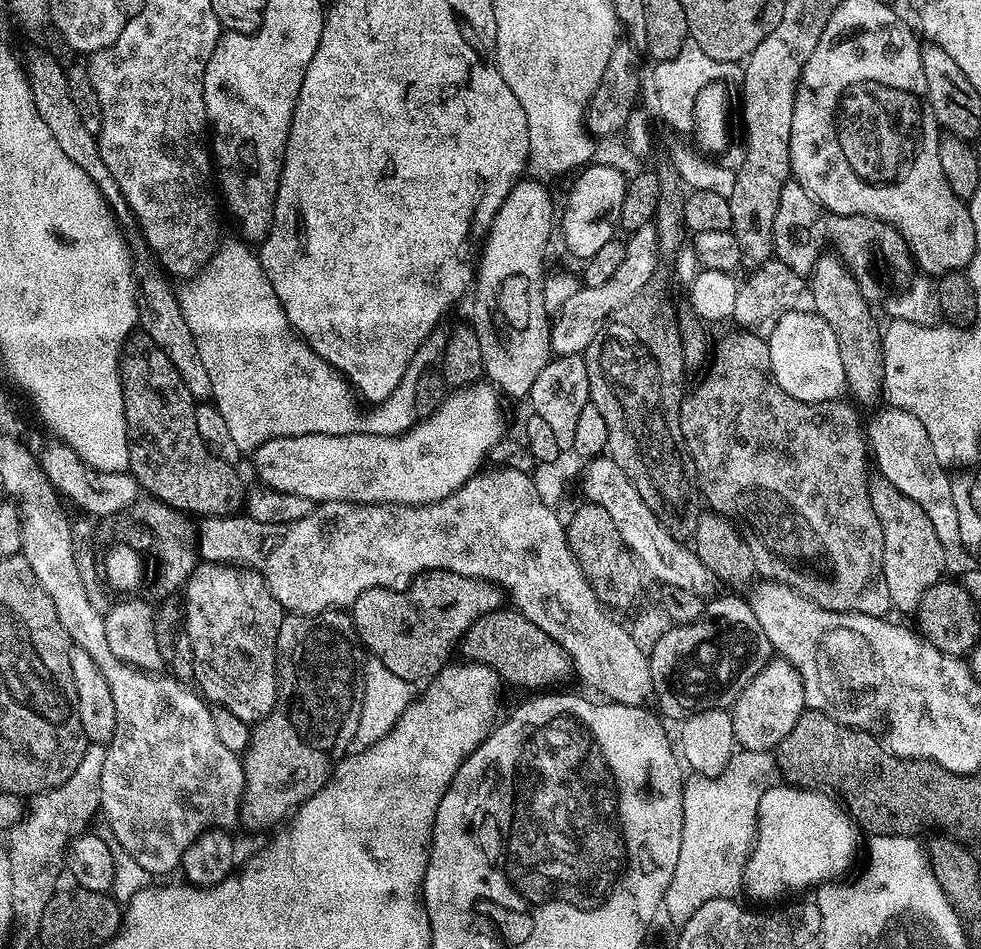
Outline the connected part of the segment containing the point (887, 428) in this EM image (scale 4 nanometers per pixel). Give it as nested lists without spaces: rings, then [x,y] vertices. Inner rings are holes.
[[[889,407],[880,413],[866,430],[868,446],[876,456],[879,475],[912,501],[917,502],[937,531],[938,540],[944,550],[952,554],[963,547],[960,523],[954,508],[951,475],[944,469],[934,453],[924,425],[916,416],[898,408]]]

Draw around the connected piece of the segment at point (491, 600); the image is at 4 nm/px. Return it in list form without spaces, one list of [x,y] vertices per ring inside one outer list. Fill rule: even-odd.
[[[433,568],[413,579],[403,590],[395,588],[371,588],[363,592],[350,605],[352,624],[356,628],[357,637],[365,649],[370,648],[372,654],[384,663],[394,674],[413,682],[427,682],[443,670],[449,663],[448,656],[464,639],[465,634],[486,614],[497,611],[506,600],[501,585],[490,580],[475,580],[466,574],[454,574],[450,570]]]

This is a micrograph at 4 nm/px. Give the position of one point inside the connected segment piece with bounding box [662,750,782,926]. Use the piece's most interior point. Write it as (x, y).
(720, 812)

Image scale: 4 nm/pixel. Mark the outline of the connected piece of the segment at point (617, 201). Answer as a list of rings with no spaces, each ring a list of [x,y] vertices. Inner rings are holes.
[[[589,163],[579,169],[576,181],[564,200],[564,213],[558,216],[558,236],[564,239],[564,248],[580,262],[587,262],[606,246],[606,242],[616,240],[622,214],[623,199],[629,184],[629,177],[623,176],[612,164]]]

